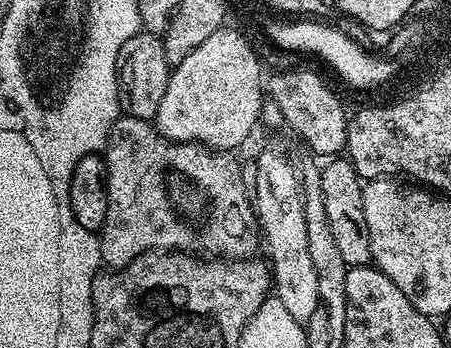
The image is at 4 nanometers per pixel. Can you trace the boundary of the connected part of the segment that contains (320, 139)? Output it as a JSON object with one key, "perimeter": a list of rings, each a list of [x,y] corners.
{"perimeter":[[[287,70],[284,74],[270,75],[269,98],[278,107],[283,116],[287,128],[308,146],[315,154],[327,154],[326,156],[339,156],[347,148],[347,123],[349,121],[348,111],[343,111],[343,102],[327,87],[327,82],[319,74],[311,70]]]}

